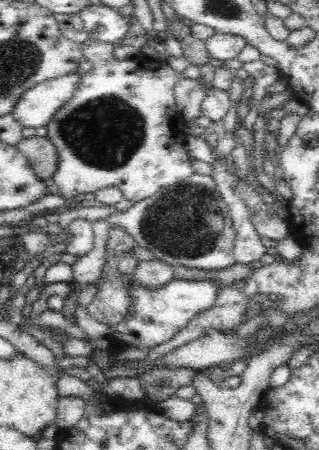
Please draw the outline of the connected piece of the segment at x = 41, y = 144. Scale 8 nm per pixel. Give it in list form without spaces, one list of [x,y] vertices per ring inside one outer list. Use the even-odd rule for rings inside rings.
[[[47,137],[23,138],[16,148],[29,161],[40,181],[54,177],[58,165],[58,153],[55,145]]]

